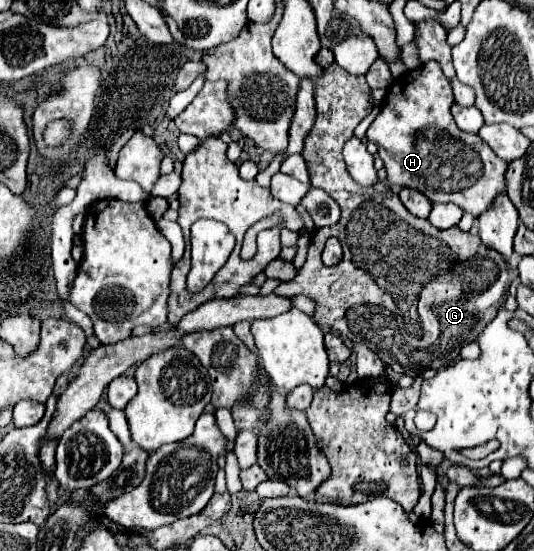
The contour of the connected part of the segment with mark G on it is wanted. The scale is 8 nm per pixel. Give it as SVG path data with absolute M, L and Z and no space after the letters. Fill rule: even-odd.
M333 63L333 65L329 65L329 67L323 71L321 77L313 79L313 83L315 83L315 109L317 109L317 117L315 117L313 129L311 129L311 131L307 133L307 137L305 137L303 159L305 159L307 169L309 169L309 175L311 175L311 185L323 189L327 195L331 195L331 197L339 203L339 207L341 207L341 223L337 223L335 227L317 229L317 231L313 233L311 245L309 245L309 255L307 255L305 265L299 269L299 273L295 275L293 281L281 283L281 285L275 289L275 293L277 293L277 295L285 295L285 297L291 297L291 295L307 295L307 297L313 297L315 303L319 305L317 311L315 311L315 323L331 327L333 331L337 331L339 335L343 335L343 337L349 339L349 341L365 343L365 345L367 345L371 351L375 351L375 353L381 357L381 361L383 361L387 367L391 367L395 373L403 373L403 375L417 377L417 375L421 375L421 373L427 371L427 369L441 369L441 367L445 367L445 365L457 361L457 359L459 359L461 347L467 345L467 343L477 341L477 337L479 337L481 331L487 327L487 323L491 323L491 321L495 319L497 311L503 307L503 303L505 303L505 299L507 299L507 289L509 289L509 265L505 263L505 259L501 257L501 253L497 253L495 249L485 247L477 235L465 233L465 231L461 231L459 227L441 231L441 229L433 227L427 219L419 219L419 217L411 215L411 213L403 207L403 203L399 201L399 197L397 197L389 187L385 187L383 183L377 183L377 185L367 187L367 189L365 189L365 187L357 187L357 183L353 183L351 175L347 173L347 167L345 167L345 161L343 161L343 147L345 142L353 135L353 129L371 113L371 107L369 107L369 93L371 93L371 89L369 89L369 85L367 85L367 79L365 79L363 75L351 75L351 73L347 73L345 69L341 69L341 67L337 67L337 65ZM329 237L337 237L337 239L341 241L341 245L343 245L343 259L341 259L341 263L337 263L337 265L333 265L333 267L325 267L323 261L321 261L321 251L323 251L325 241L327 241Z

